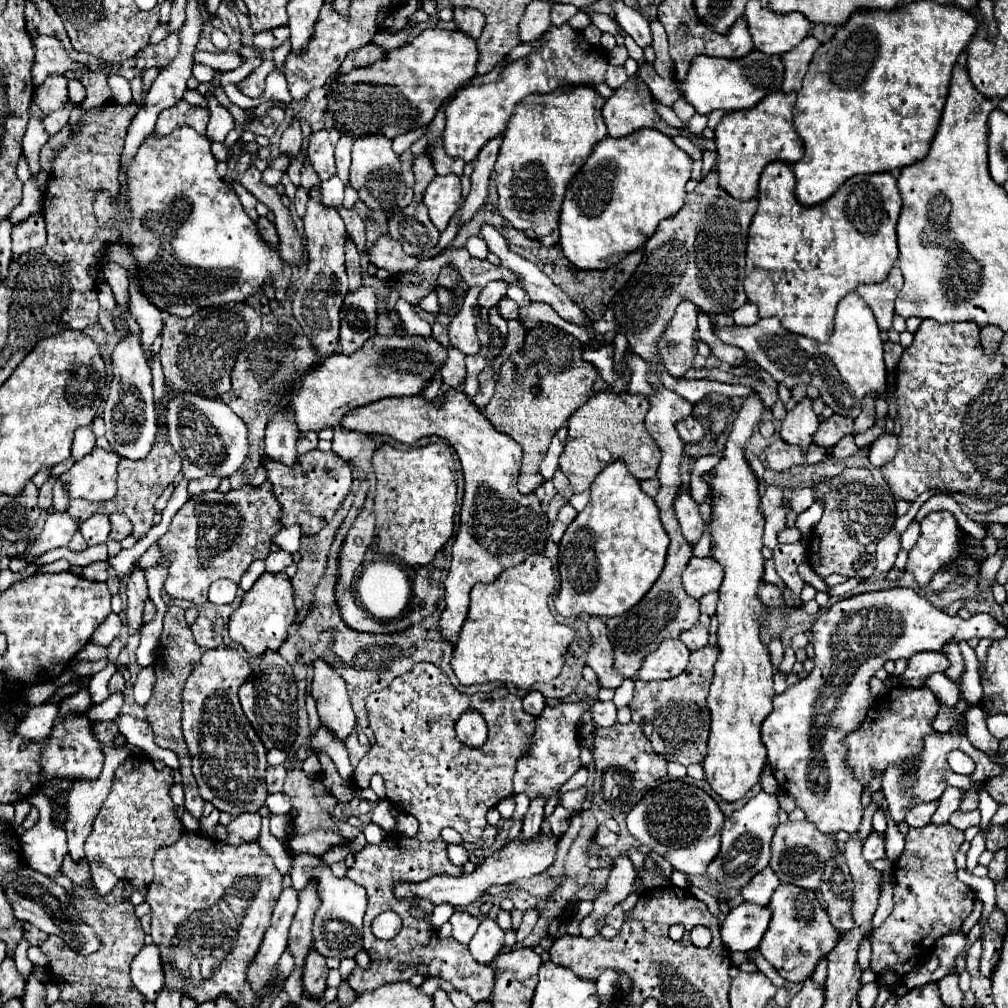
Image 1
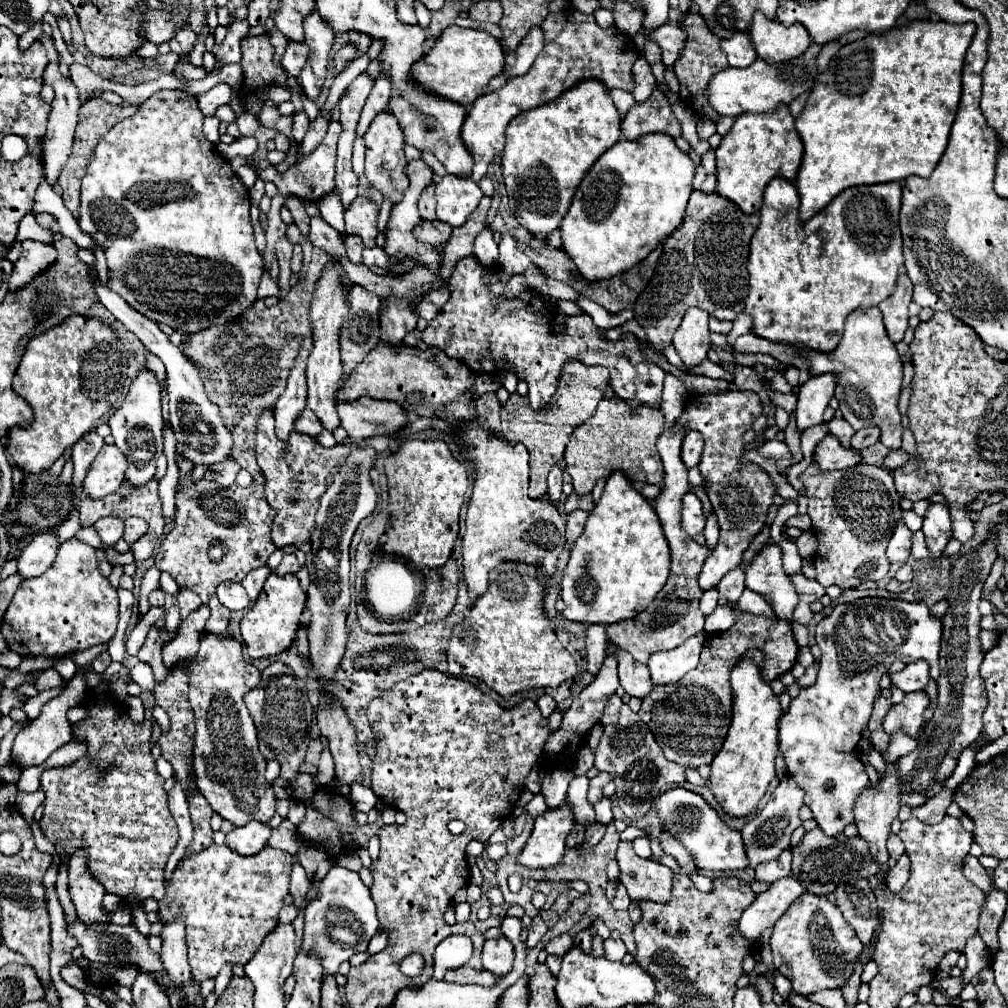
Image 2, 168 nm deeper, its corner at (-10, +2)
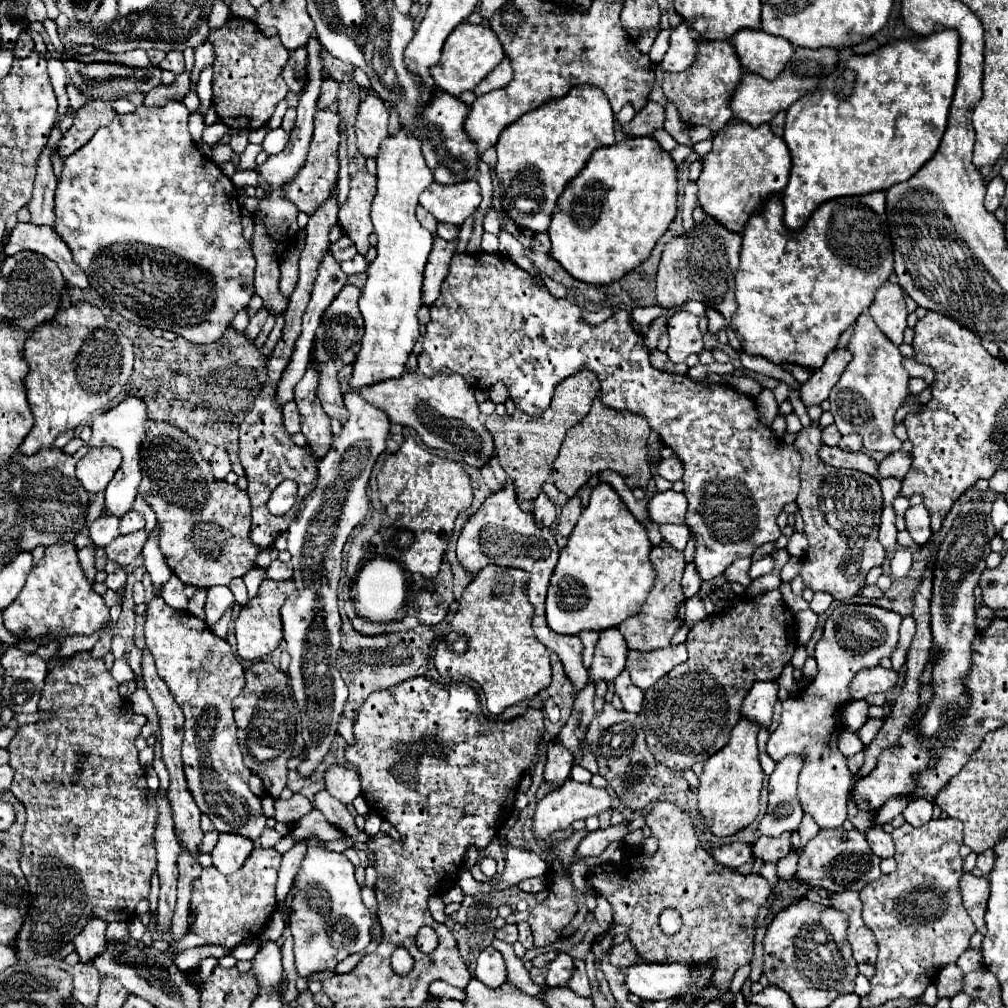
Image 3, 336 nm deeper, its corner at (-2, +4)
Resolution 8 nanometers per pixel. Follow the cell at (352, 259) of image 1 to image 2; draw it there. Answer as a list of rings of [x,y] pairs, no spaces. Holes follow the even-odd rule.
[[[346,235],[344,237],[344,245],[346,245],[346,251],[348,251],[348,259],[352,263],[362,263],[362,239],[356,237],[356,235]]]

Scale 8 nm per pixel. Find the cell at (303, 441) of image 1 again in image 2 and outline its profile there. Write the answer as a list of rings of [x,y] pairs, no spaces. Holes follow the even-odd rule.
[[[304,409],[304,413],[302,413],[300,419],[296,421],[296,429],[298,429],[300,433],[304,433],[304,435],[312,435],[312,437],[316,437],[324,427],[320,427],[318,419],[314,417],[314,413],[312,413],[310,409]]]

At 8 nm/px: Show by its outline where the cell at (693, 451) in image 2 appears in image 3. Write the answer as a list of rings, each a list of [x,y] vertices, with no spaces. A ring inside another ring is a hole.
[[[672,453],[668,459],[664,459],[664,461],[660,463],[658,473],[660,473],[664,479],[668,479],[668,481],[678,481],[678,479],[682,479],[682,475],[684,475],[684,463],[682,463],[682,459],[680,459],[678,455]]]

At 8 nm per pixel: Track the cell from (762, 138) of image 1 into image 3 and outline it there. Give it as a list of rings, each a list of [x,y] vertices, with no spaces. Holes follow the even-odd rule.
[[[732,119],[714,137],[714,147],[704,155],[704,169],[698,177],[698,203],[704,213],[724,223],[730,231],[742,233],[746,219],[760,209],[772,193],[782,193],[790,175],[790,151],[782,137],[774,135],[770,125],[752,127]]]

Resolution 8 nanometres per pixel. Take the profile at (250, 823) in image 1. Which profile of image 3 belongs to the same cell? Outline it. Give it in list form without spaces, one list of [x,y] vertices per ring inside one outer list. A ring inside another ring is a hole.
[[[220,833],[220,839],[212,849],[212,863],[224,875],[234,873],[244,865],[252,849],[254,849],[252,839],[244,835],[234,835],[234,833]]]

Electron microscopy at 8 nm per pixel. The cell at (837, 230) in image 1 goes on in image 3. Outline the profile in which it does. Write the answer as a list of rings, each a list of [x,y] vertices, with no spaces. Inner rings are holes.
[[[874,191],[866,195],[836,197],[822,203],[812,221],[802,229],[790,231],[784,225],[784,205],[778,195],[770,195],[764,207],[746,223],[740,249],[740,267],[736,271],[736,301],[738,311],[732,327],[750,355],[762,355],[772,363],[796,363],[808,369],[818,369],[826,355],[836,347],[838,337],[852,327],[862,311],[866,311],[876,289],[892,275],[892,243],[886,223],[886,193]]]

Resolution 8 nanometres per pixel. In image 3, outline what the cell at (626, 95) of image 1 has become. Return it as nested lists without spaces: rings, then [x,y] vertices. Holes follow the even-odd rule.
[[[648,101],[636,115],[630,123],[624,123],[622,125],[622,131],[624,135],[628,137],[640,137],[640,135],[652,135],[654,131],[662,129],[666,117],[664,117],[664,107],[654,103],[654,101]]]

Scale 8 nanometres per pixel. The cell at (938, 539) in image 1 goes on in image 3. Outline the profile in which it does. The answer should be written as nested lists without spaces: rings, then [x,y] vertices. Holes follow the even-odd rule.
[[[914,505],[906,511],[906,529],[918,545],[926,545],[932,529],[930,529],[930,513],[924,505]]]

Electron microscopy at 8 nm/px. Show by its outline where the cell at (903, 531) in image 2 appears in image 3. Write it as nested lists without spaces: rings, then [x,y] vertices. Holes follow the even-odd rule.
[[[884,505],[878,539],[880,539],[880,543],[882,543],[882,547],[884,547],[886,551],[894,551],[894,549],[898,547],[896,535],[898,535],[898,529],[896,529],[896,513],[894,513],[892,505]]]

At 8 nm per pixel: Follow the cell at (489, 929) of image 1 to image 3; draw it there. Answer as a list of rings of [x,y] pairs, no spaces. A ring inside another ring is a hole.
[[[494,947],[482,949],[476,961],[474,975],[488,987],[500,987],[506,981],[506,963],[504,963],[502,953],[496,951]]]

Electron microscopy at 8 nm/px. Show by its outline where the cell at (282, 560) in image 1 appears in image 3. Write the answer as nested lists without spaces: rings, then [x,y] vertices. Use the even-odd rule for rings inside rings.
[[[272,561],[266,577],[272,581],[284,581],[284,579],[292,579],[292,563],[282,563],[282,561]]]

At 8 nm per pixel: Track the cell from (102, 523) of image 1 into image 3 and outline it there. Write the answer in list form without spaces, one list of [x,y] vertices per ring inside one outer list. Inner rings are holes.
[[[100,515],[92,525],[90,525],[90,539],[98,547],[106,547],[110,541],[114,541],[120,535],[118,531],[118,517],[112,515]]]

